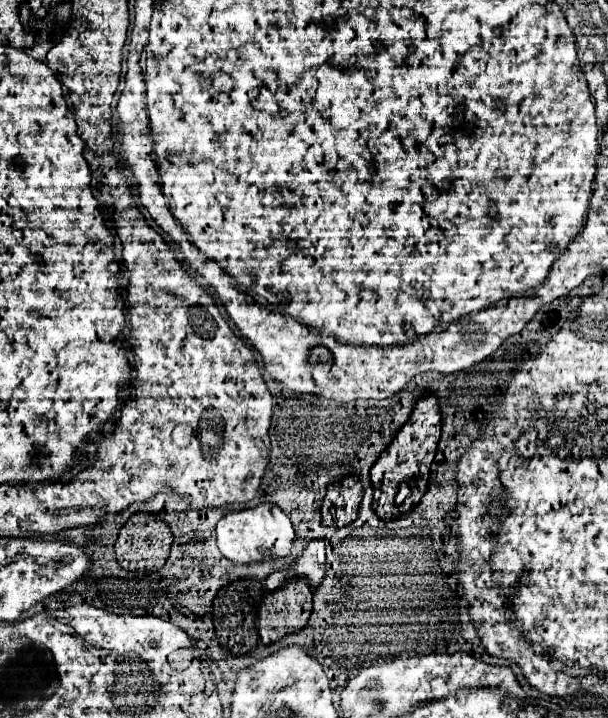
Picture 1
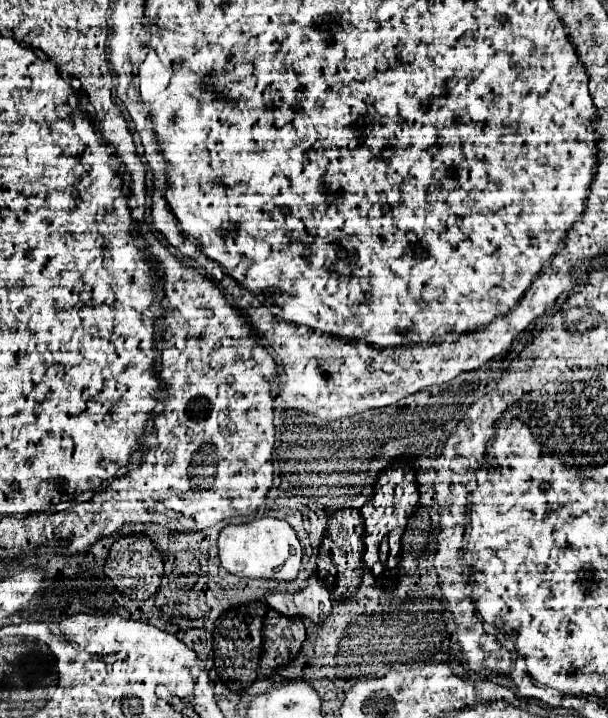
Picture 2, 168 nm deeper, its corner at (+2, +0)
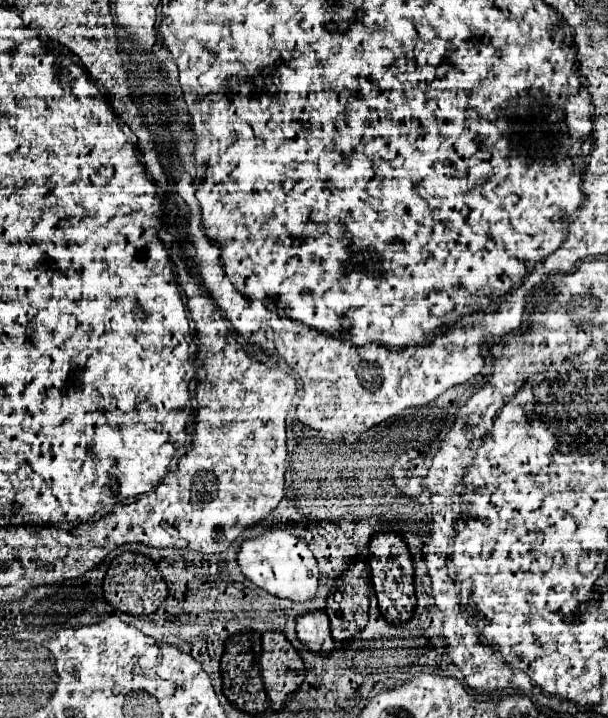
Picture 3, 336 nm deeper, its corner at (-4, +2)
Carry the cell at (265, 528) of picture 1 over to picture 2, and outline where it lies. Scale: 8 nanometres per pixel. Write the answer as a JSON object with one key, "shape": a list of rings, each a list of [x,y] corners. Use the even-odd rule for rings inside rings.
{"shape":[[[272,517],[224,527],[218,539],[218,549],[220,549],[222,565],[232,575],[248,577],[248,579],[292,581],[298,577],[300,563],[302,563],[302,547],[294,529],[286,521],[272,519]]]}

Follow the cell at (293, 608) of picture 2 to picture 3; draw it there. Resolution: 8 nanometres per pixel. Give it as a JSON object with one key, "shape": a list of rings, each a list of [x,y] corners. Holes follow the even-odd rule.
{"shape":[[[324,609],[308,611],[296,617],[296,633],[302,643],[306,643],[314,651],[332,651],[334,639],[330,631],[330,619]]]}

